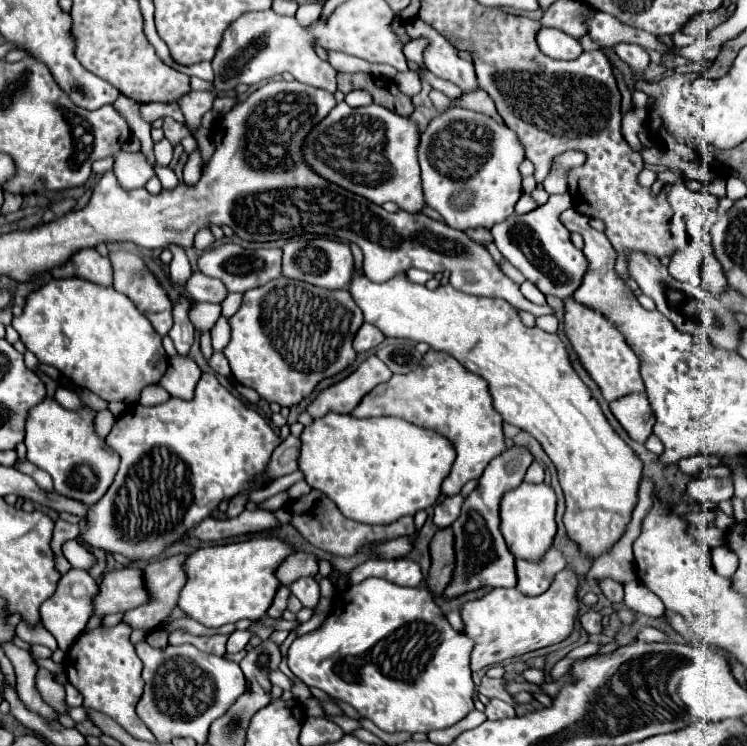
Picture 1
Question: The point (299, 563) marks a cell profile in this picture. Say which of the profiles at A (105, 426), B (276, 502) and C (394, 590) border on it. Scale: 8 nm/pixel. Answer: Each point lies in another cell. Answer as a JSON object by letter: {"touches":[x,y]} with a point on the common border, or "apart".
{"A":"apart","B":"apart","C":"apart"}

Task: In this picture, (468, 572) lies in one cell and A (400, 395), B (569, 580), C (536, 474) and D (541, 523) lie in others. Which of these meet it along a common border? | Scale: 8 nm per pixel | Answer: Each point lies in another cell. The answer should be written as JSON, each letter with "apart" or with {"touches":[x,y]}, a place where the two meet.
{"A":{"touches":[490,461]},"B":{"touches":[503,586]},"C":{"touches":[527,469]},"D":{"touches":[500,521]}}

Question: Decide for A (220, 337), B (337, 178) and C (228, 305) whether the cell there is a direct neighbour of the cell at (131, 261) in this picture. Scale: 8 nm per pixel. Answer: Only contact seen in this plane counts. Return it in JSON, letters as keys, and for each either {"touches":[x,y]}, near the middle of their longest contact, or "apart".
{"A":"apart","B":"apart","C":"apart"}

